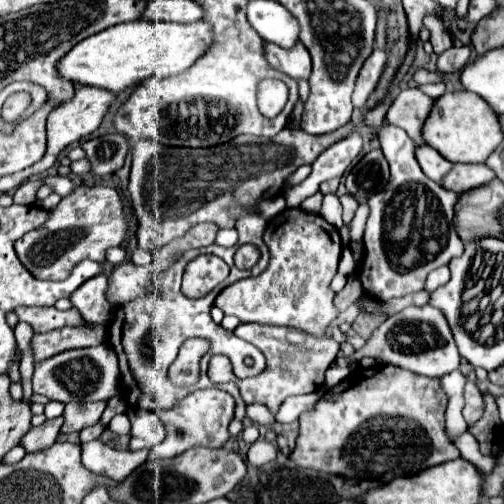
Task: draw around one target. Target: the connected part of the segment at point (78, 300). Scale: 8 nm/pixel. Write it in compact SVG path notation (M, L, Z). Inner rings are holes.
M101 274L81 284L81 288L77 288L73 296L69 296L73 306L81 312L81 316L89 324L107 326L113 314L113 306L107 302L107 286L109 286L109 280L105 274Z

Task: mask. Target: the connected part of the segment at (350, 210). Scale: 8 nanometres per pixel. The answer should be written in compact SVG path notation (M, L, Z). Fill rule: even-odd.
M347 194L347 196L341 196L339 200L341 200L341 206L343 206L343 222L345 222L345 224L349 224L359 204L357 204L357 200L355 200L351 194Z

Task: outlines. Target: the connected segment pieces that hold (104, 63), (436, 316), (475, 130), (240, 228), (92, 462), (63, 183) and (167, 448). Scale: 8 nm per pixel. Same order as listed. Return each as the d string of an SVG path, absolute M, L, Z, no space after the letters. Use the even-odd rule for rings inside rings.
M133 20L111 26L99 34L81 40L69 56L61 58L61 76L75 84L89 84L121 92L129 86L139 86L143 80L157 76L177 76L189 70L213 46L213 26L209 22L175 24Z
M431 304L421 306L421 308L411 306L411 308L405 308L389 318L385 318L385 322L375 330L373 338L361 350L357 350L355 354L350 356L339 356L331 364L331 368L325 374L325 386L327 388L337 386L351 373L350 360L359 363L364 357L383 358L385 362L389 362L393 366L399 366L399 368L405 368L405 370L411 370L411 372L417 372L423 376L431 376L431 378L439 378L443 374L449 374L449 372L457 370L461 364L461 356L457 352L447 318L443 316L441 310L437 310Z
M467 90L447 92L435 100L433 112L425 122L423 136L431 148L435 148L453 164L483 164L489 154L503 142L503 130L497 114L481 96Z
M247 214L247 216L241 216L237 220L237 232L239 232L239 242L231 248L223 248L219 244L211 244L207 248L199 248L199 250L189 250L185 252L173 266L167 274L157 274L153 276L153 292L149 296L143 296L143 298L137 298L133 302L127 302L123 306L119 306L119 310L115 310L113 314L113 320L109 324L109 344L113 346L113 350L117 352L117 358L119 358L119 368L121 368L121 396L125 398L127 404L131 406L137 406L137 408L143 408L143 410L151 410L151 412L159 412L161 408L171 408L171 404L175 402L175 384L169 380L169 366L173 364L177 352L179 352L179 346L183 344L183 340L187 338L193 338L193 336L203 336L207 340L211 340L211 350L201 358L201 372L199 372L199 384L203 386L209 378L207 378L207 366L209 366L209 358L215 356L215 354L225 354L231 358L231 364L233 364L233 374L235 378L243 380L243 378L249 378L249 376L255 376L259 372L265 370L265 356L249 342L237 338L233 332L225 330L223 326L215 324L213 318L211 318L211 306L213 306L213 300L215 296L225 288L229 286L231 282L235 280L241 280L241 278L249 278L249 276L257 276L265 270L267 262L269 262L269 252L263 244L263 232L265 232L265 226L267 226L267 220L259 214ZM241 244L263 244L263 256L257 260L257 264L249 270L239 270L233 262L233 256L235 252L239 250ZM199 254L215 254L219 258L223 258L229 266L231 266L231 274L227 276L227 280L223 280L219 286L215 286L207 296L203 298L187 298L183 292L181 292L181 276L183 276L183 270L185 270L185 264L189 260L193 260L195 256ZM245 356L251 356L253 358L253 366L247 368L243 364L243 358Z
M99 439L81 445L81 460L85 468L93 470L95 474L105 474L115 482L123 482L137 466L147 460L149 450L137 452L119 452L109 448Z
M59 174L57 176L45 176L43 178L43 184L45 186L51 186L53 192L59 194L59 196L67 196L75 188L75 184L67 176L59 176Z
M207 388L207 390L195 390L189 396L185 396L181 402L177 402L171 410L161 412L161 420L165 424L167 436L161 444L153 448L153 456L157 458L173 458L197 444L209 444L209 446L223 446L229 440L229 422L233 418L235 400L231 394L219 390L219 388ZM201 420L207 420L209 424L203 424Z

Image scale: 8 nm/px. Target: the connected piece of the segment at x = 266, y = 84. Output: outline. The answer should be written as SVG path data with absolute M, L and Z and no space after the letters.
M264 79L258 85L258 107L267 118L276 117L287 103L287 86L276 79Z

